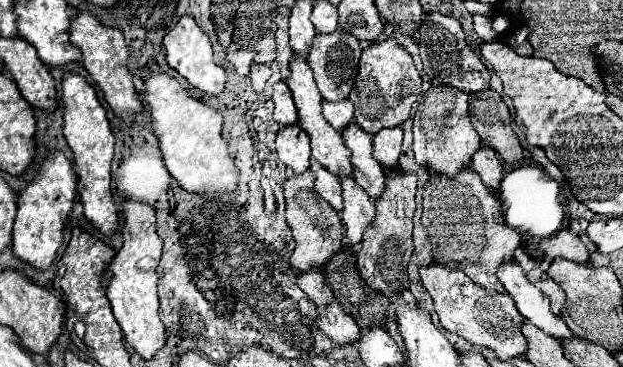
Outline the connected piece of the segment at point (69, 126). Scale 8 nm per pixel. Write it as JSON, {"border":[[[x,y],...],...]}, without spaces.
{"border":[[[66,74],[62,80],[64,104],[64,136],[78,166],[78,192],[84,204],[84,216],[104,236],[114,236],[118,230],[118,206],[110,188],[110,164],[114,158],[114,134],[110,130],[106,110],[98,102],[94,88],[78,74]]]}

